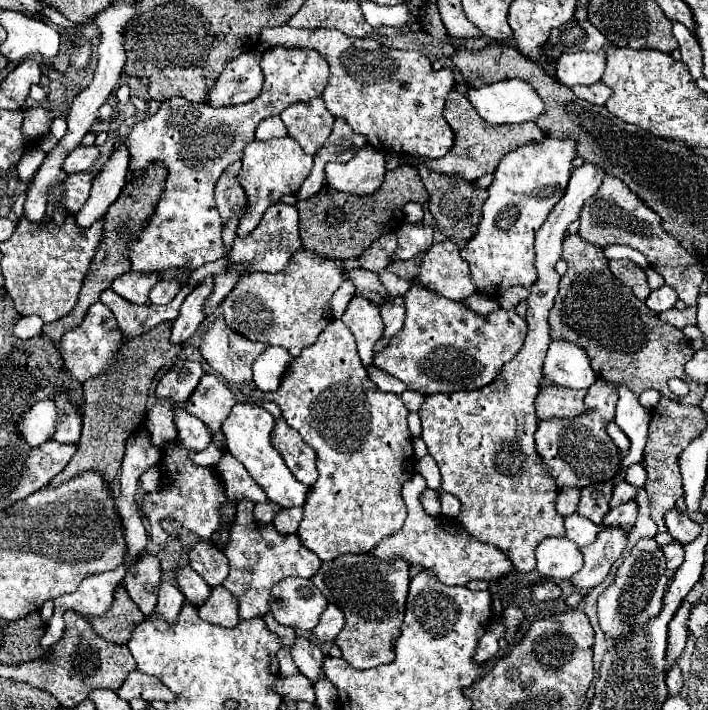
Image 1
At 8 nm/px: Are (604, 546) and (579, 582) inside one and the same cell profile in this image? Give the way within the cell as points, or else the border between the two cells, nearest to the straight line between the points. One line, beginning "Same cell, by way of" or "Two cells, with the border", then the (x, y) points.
Same cell, by way of (590, 564)

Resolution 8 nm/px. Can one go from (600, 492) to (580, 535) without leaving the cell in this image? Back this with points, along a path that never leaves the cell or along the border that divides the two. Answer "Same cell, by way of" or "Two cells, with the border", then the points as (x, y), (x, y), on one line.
Two cells, with the border (576, 512), (579, 513), (579, 515), (582, 515), (583, 517), (586, 517), (587, 519), (593, 521), (595, 525), (601, 527)

